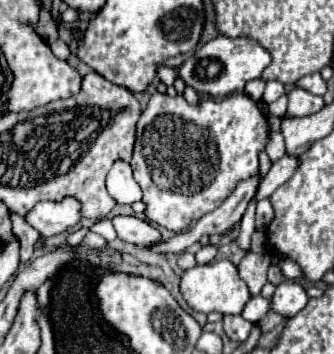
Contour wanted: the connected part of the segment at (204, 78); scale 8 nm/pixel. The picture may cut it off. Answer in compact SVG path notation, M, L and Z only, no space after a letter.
M218 35L216 39L212 39L210 43L206 43L204 47L200 47L190 59L186 59L180 67L180 77L182 81L196 89L202 95L210 95L210 97L226 97L234 91L244 91L244 85L252 79L260 79L262 71L270 65L272 57L270 53L258 43L252 41L248 37L224 37Z

